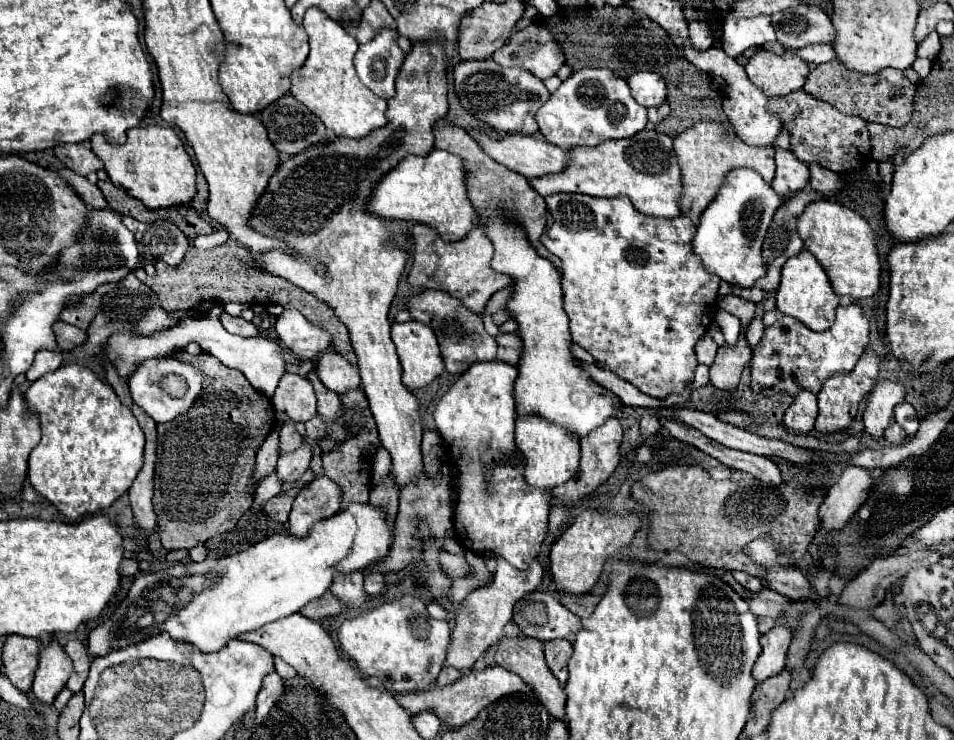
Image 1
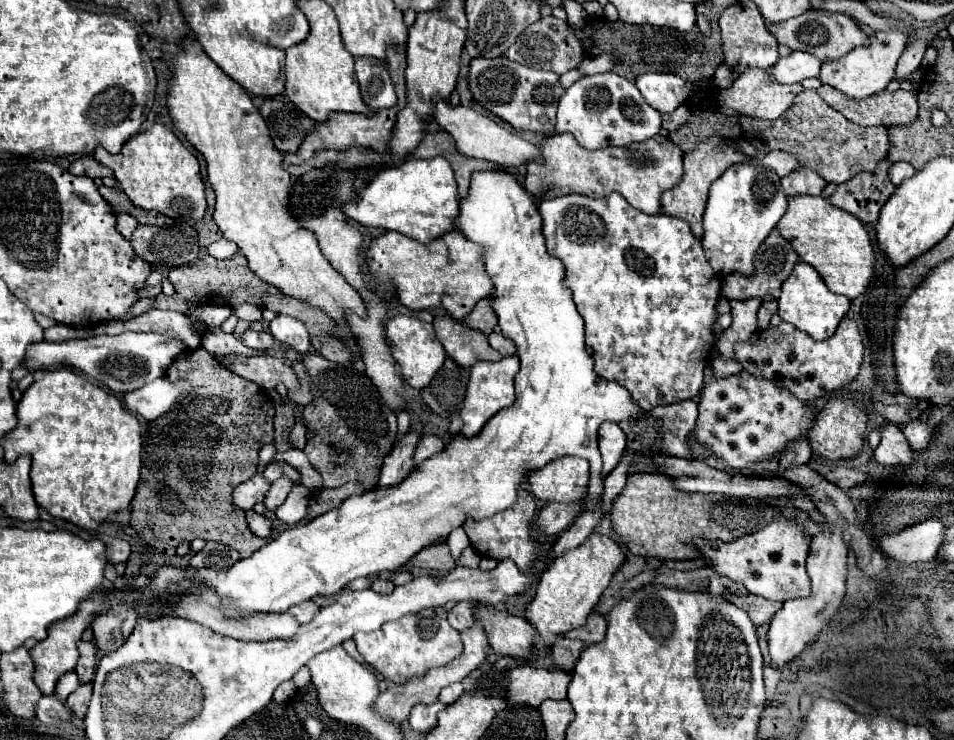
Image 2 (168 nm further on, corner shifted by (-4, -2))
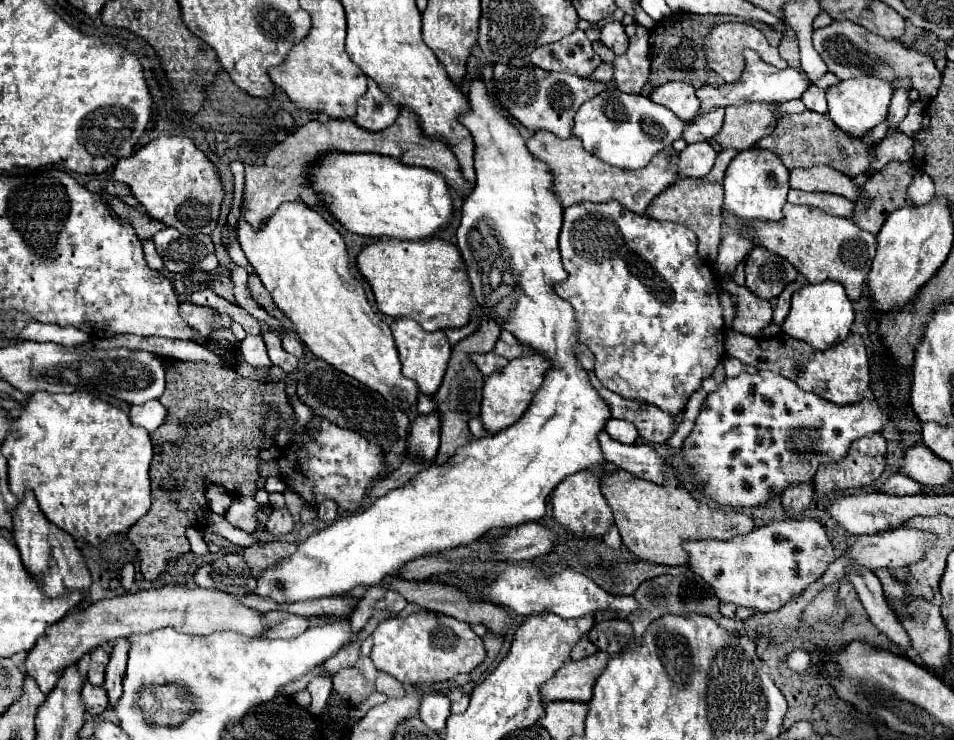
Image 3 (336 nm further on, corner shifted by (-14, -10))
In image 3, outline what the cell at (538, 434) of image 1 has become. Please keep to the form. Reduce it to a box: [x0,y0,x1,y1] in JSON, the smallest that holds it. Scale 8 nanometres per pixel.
[550,470,614,540]

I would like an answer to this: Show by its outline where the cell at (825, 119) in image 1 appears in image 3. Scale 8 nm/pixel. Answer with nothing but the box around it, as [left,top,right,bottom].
[756,110,914,178]

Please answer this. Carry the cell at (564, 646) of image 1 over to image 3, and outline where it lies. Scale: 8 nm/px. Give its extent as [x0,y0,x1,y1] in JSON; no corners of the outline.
[572,636,596,660]

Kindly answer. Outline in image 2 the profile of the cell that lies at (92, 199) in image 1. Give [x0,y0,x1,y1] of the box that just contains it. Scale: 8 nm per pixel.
[114,212,136,240]

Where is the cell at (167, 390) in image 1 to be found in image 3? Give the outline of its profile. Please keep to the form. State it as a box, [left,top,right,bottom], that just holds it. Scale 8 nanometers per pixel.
[130,400,166,432]

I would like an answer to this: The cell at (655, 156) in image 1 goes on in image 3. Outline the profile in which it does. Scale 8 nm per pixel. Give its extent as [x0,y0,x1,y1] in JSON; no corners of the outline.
[526,130,678,214]

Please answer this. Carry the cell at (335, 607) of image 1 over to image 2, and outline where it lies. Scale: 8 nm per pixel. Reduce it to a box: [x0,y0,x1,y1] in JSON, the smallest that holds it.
[290,600,320,622]

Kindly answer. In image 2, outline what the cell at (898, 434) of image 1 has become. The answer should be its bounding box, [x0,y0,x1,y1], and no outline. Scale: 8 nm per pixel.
[902,420,932,450]

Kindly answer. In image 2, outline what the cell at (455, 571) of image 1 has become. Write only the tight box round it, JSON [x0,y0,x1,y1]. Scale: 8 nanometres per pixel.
[410,544,454,572]

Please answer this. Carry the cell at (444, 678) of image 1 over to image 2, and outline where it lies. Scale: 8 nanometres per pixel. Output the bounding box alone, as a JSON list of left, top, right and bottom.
[438,684,464,704]

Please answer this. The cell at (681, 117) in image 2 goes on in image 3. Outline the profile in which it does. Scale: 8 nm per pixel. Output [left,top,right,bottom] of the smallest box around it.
[684,108,724,144]

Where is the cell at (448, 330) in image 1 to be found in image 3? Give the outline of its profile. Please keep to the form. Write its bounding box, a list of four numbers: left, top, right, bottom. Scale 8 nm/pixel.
[472,352,508,376]

